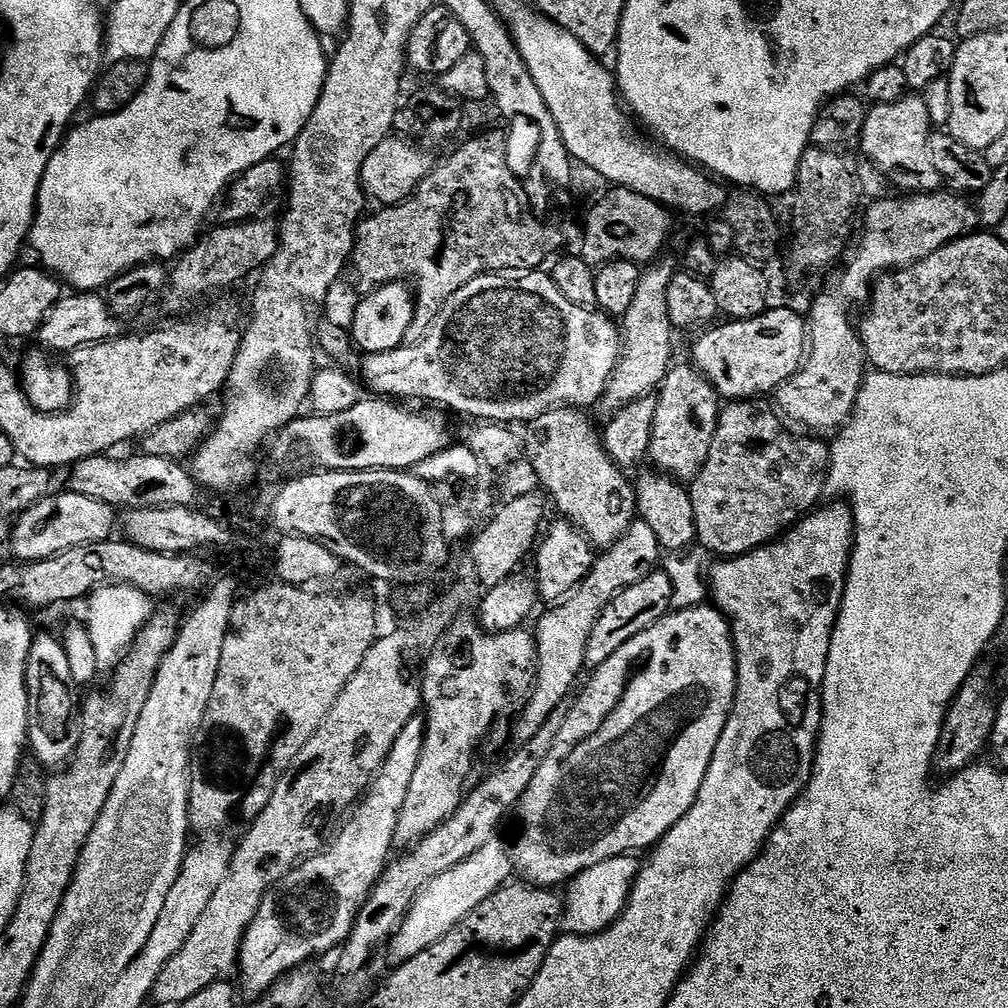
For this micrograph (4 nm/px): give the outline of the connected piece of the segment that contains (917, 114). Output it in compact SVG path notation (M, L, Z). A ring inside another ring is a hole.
M905 94L888 104L873 103L868 108L864 123L862 145L864 152L880 168L888 171L892 184L904 194L935 192L941 187L942 177L930 150L934 125L923 95Z

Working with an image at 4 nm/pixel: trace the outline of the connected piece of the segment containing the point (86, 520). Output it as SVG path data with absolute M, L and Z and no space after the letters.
M64 490L55 496L49 494L37 504L24 509L12 526L10 552L20 562L45 560L54 554L62 554L62 550L70 550L70 546L93 544L113 539L116 528L117 509L104 500L87 497L86 494Z

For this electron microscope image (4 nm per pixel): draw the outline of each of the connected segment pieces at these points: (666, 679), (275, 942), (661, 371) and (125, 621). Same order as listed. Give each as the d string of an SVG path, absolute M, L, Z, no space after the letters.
M708 602L698 604L694 608L672 610L658 623L650 625L634 638L627 640L621 648L614 650L614 654L610 654L610 658L606 658L606 662L599 664L593 672L596 673L593 674L592 681L585 686L572 708L569 707L565 713L564 722L555 736L554 746L547 752L546 758L538 768L538 773L534 774L530 786L525 790L516 808L521 828L510 850L512 867L523 881L535 884L537 887L554 888L557 887L556 884L563 885L568 879L598 862L635 853L635 848L651 849L687 814L695 802L703 779L706 778L715 747L718 746L718 740L726 729L730 710L734 706L736 647L732 641L732 628L719 608Z
M413 718L406 725L402 734L398 734L398 742L394 742L386 762L380 767L379 774L372 782L372 787L364 793L354 811L347 817L348 825L337 834L332 849L330 844L327 850L321 850L316 855L301 860L291 872L286 873L276 883L276 887L264 895L258 906L258 914L254 914L254 922L250 922L240 943L238 988L243 995L245 992L246 995L252 996L251 998L263 996L289 972L295 972L297 968L307 965L311 956L320 956L331 948L339 949L352 933L360 905L371 894L372 888L380 880L393 855L392 839L398 826L398 814L402 814L402 802L410 798L410 782L414 778L414 770L418 767L418 758L422 754L425 731L425 721L420 718Z
M660 254L643 265L638 278L638 290L630 301L630 310L622 317L622 347L616 368L604 388L602 405L608 414L614 414L641 396L659 389L664 383L669 368L673 367L672 333L674 327L667 312L667 290L678 273L678 260L667 254Z
M105 584L87 597L88 618L86 625L98 656L98 668L108 674L118 667L136 636L154 615L153 597L130 584Z

